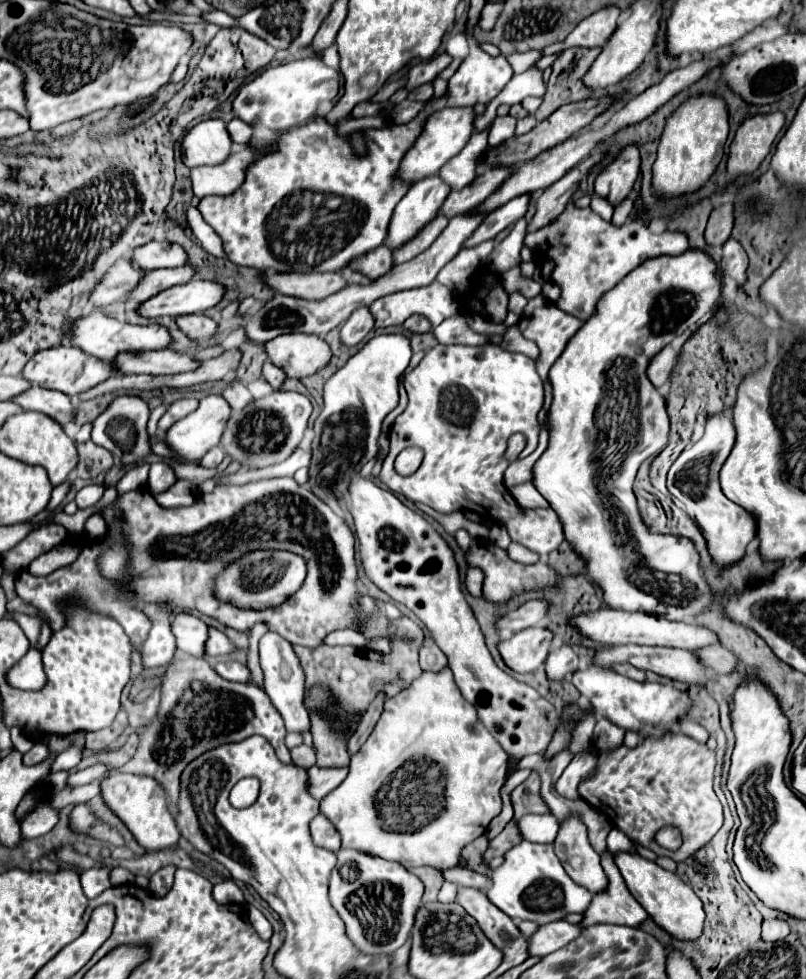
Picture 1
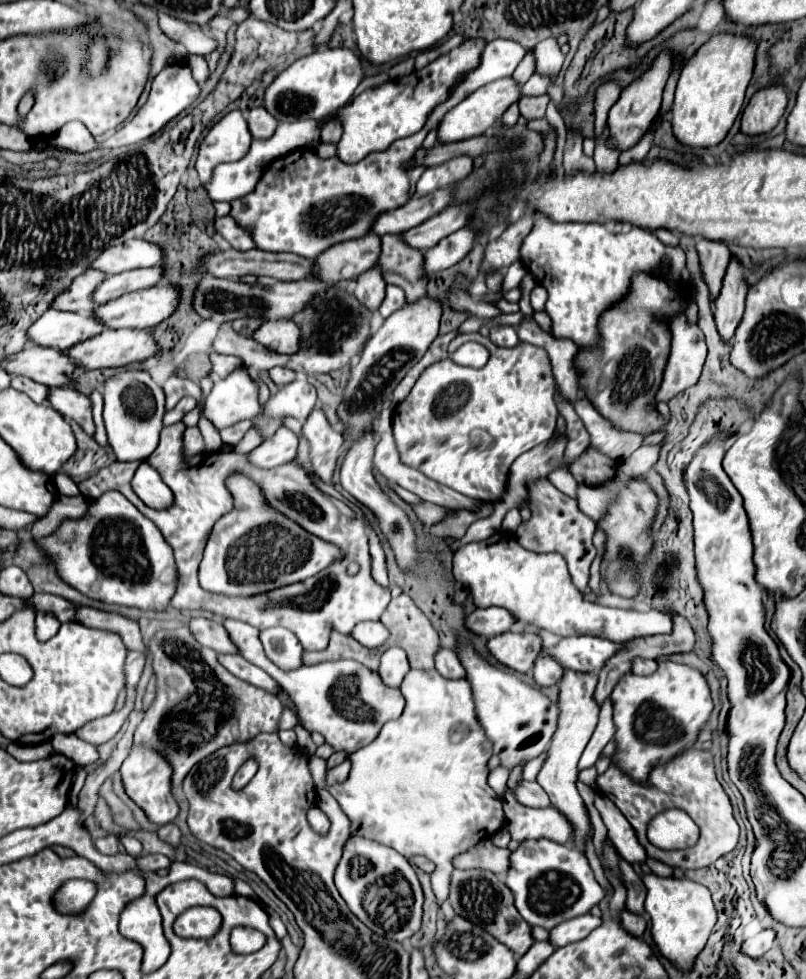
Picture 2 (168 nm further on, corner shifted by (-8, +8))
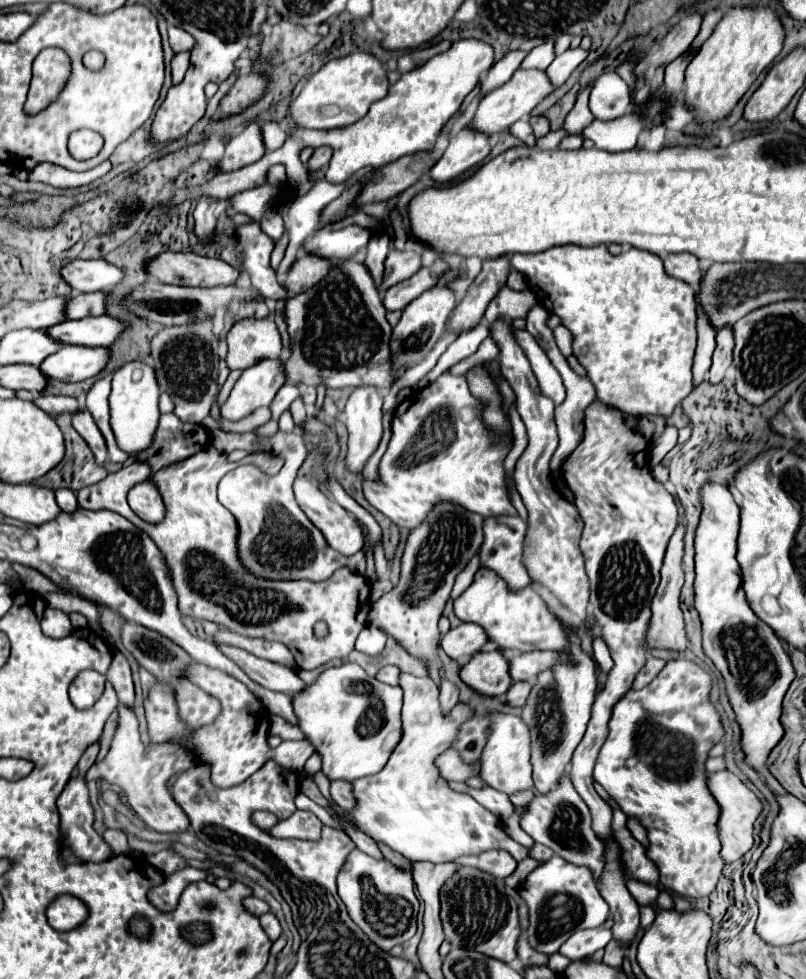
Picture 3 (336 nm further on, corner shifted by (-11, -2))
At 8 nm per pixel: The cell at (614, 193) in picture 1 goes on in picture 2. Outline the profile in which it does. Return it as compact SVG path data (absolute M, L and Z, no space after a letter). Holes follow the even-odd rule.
M662 50L650 64L650 68L636 78L634 82L630 82L622 94L620 100L612 106L610 114L608 114L608 126L610 126L610 146L612 148L620 148L620 150L628 150L630 146L634 146L640 136L648 130L650 122L656 118L660 104L662 104L662 90L666 86L666 80L670 76L672 70L672 50Z

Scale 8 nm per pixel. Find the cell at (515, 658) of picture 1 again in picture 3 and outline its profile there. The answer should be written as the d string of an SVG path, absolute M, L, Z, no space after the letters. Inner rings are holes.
M501 650L475 654L461 668L461 678L479 694L495 698L503 696L513 684L509 676L509 660L503 656Z

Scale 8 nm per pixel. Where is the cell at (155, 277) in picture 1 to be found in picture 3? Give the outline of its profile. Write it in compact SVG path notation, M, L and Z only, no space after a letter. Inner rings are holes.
M91 292L91 294L77 294L67 306L67 318L79 320L85 316L101 316L107 312L109 292Z

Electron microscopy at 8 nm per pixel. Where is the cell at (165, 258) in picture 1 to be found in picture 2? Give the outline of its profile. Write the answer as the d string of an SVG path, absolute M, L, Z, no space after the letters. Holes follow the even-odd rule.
M126 240L118 246L102 250L102 254L90 264L90 268L104 274L120 274L136 268L150 268L158 264L158 250L144 240Z

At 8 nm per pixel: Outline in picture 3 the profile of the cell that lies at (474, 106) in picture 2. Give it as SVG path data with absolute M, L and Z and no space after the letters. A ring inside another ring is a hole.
M519 68L513 78L503 84L501 88L489 92L481 102L479 102L479 108L473 116L473 120L469 122L469 128L481 132L481 134L489 134L489 136L495 136L495 134L501 134L505 130L511 128L511 124L515 124L517 120L525 118L527 114L531 114L531 110L545 98L553 92L553 86L551 82L547 80L547 74L541 72L541 70L523 70Z

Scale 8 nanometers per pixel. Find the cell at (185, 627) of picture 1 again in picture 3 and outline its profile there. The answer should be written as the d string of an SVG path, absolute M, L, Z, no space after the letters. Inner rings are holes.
M211 636L207 638L211 644L215 644L225 656L229 656L233 662L237 662L241 666L241 670L255 680L257 684L269 688L269 690L277 690L283 694L297 694L305 688L305 684L299 680L297 672L281 666L281 664L273 664L269 660L261 660L257 656L253 656L251 652L243 652L241 648L231 648L229 644L219 644L215 642Z

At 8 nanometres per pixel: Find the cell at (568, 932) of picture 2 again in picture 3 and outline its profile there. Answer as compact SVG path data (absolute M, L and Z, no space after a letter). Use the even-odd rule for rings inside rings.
M599 926L599 928L591 928L591 930L579 930L575 932L569 940L565 940L565 944L559 948L559 952L563 956L567 956L569 960L581 960L601 948L607 946L607 942L611 940L611 930Z

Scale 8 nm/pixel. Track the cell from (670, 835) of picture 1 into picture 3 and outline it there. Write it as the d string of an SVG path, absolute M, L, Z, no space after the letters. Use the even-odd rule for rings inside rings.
M671 660L665 664L665 668L659 672L659 676L649 684L645 686L643 690L629 690L615 706L613 706L613 714L611 714L611 720L609 720L609 736L599 752L599 760L597 760L597 766L595 766L595 780L607 790L607 794L611 798L615 798L615 802L621 806L621 810L627 814L627 816L635 816L635 818L641 818L641 824L647 828L649 832L649 848L647 848L647 856L657 864L659 872L661 872L661 884L667 888L667 890L673 890L681 896L689 896L689 898L701 898L701 896L707 896L715 890L715 884L721 876L721 870L723 870L723 860L719 856L719 850L721 850L721 844L719 844L719 838L717 838L717 828L715 828L715 822L717 822L717 804L715 800L711 798L707 786L705 786L705 768L703 768L703 762L707 760L707 750L719 742L721 734L723 734L723 726L721 726L721 720L719 720L719 714L717 710L713 708L711 700L709 700L709 692L711 692L711 676L697 664L689 662L689 660Z

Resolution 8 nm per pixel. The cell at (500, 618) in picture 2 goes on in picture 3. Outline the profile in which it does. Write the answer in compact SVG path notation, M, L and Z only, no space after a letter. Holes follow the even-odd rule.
M463 622L457 628L451 628L443 636L441 646L453 660L465 664L471 656L475 656L485 646L485 642L489 642L489 636L485 636L479 624Z

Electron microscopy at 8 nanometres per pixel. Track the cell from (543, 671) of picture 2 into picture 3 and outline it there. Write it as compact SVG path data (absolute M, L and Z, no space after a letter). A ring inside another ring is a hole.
M515 682L511 690L505 694L505 700L509 706L525 706L525 700L529 698L529 682Z

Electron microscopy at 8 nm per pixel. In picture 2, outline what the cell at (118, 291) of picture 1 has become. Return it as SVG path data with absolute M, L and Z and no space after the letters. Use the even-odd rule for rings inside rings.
M86 270L84 274L76 276L68 288L64 288L50 304L50 308L60 312L76 312L76 314L90 314L94 304L90 302L90 294L94 292L94 286L102 282L106 274L98 274L98 270Z

